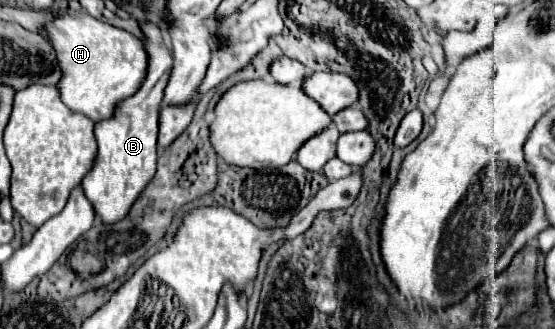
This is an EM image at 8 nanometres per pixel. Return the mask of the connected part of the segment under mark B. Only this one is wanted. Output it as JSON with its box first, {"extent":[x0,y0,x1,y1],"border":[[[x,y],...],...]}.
{"extent":[82,18,172,224],"border":[[[136,18],[136,20],[138,20],[138,28],[144,34],[142,42],[148,54],[148,68],[144,82],[136,94],[118,102],[110,118],[94,124],[98,154],[92,164],[94,168],[90,168],[90,172],[82,180],[84,194],[94,204],[96,216],[108,224],[118,222],[122,216],[126,216],[138,194],[144,190],[144,186],[150,182],[150,178],[156,172],[158,116],[160,116],[160,104],[164,100],[164,88],[172,72],[172,50],[166,42],[162,28],[148,18]]]}

